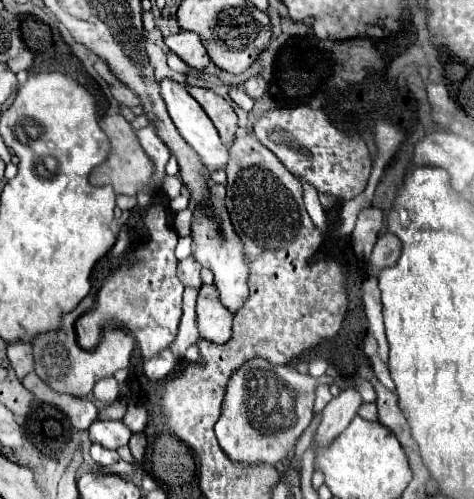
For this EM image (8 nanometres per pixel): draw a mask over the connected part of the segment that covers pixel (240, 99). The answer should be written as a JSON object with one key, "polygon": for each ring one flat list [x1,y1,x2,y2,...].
{"polygon":[[230,87,228,93,230,93,230,99,232,99,238,107,242,107,244,111,250,111,250,109,254,107,254,99,250,99,242,87]]}

